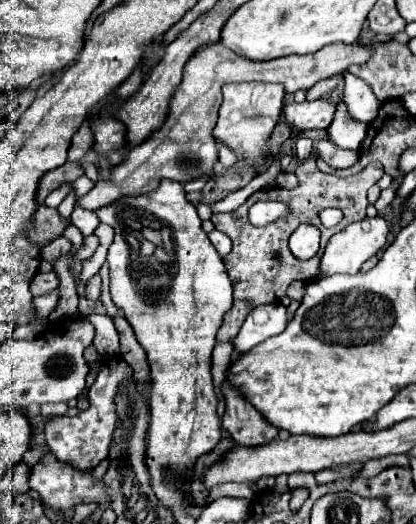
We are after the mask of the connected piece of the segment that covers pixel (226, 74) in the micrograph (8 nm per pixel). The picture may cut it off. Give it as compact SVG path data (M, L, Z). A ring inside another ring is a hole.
M211 43L197 49L197 53L183 67L183 81L175 91L167 119L161 129L157 129L149 141L143 141L137 147L131 147L125 161L113 167L109 181L97 181L97 185L79 201L83 209L97 211L103 205L113 203L123 195L139 195L153 191L159 185L159 179L173 179L179 183L191 181L213 169L217 163L217 141L213 137L213 127L217 121L217 101L221 101L221 89L227 83L235 81L271 81L281 83L287 93L297 89L309 89L319 79L327 79L335 73L349 69L351 65L361 65L371 57L371 47L367 45L327 45L317 53L307 57L279 57L263 63L247 61L233 51Z

